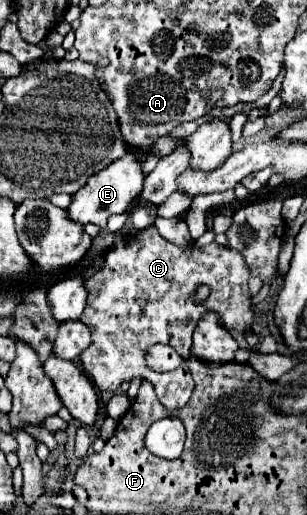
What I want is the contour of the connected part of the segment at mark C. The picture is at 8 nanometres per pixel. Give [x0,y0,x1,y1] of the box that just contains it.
[79,227,253,409]

